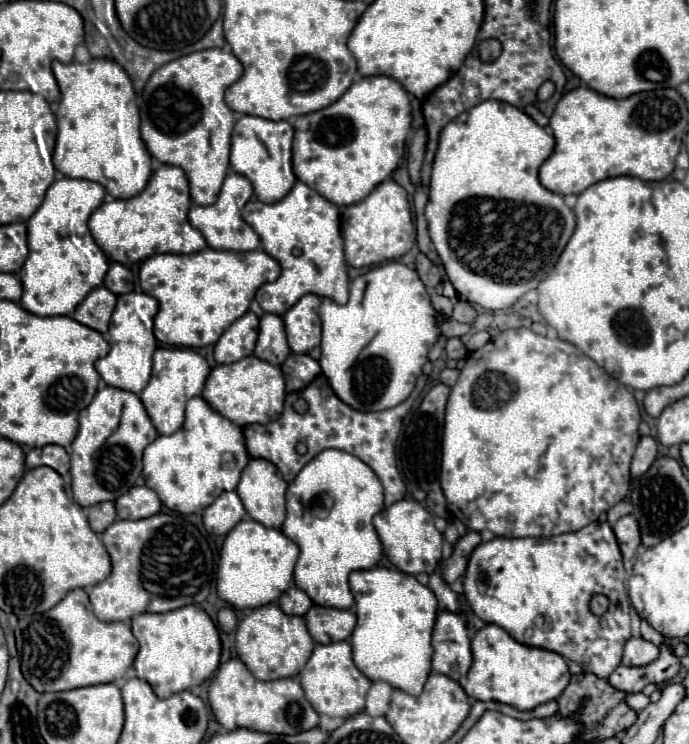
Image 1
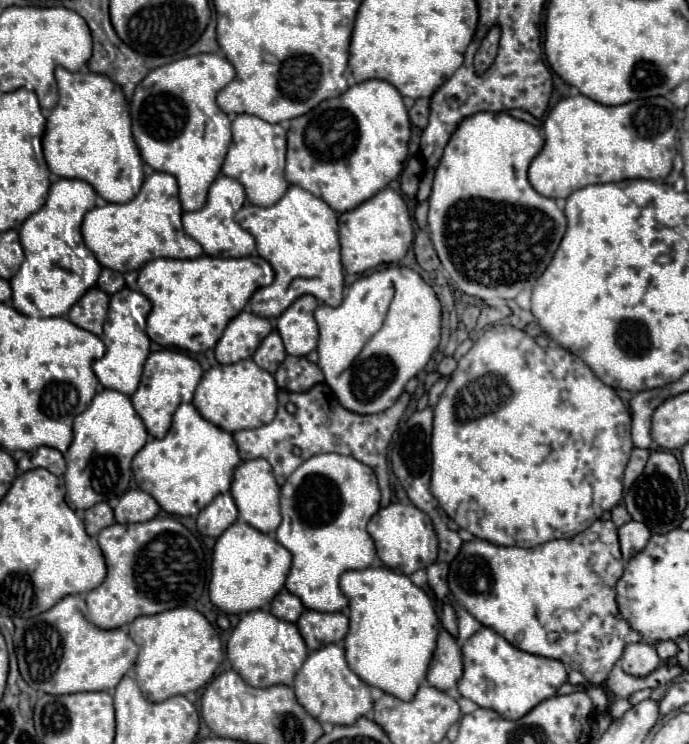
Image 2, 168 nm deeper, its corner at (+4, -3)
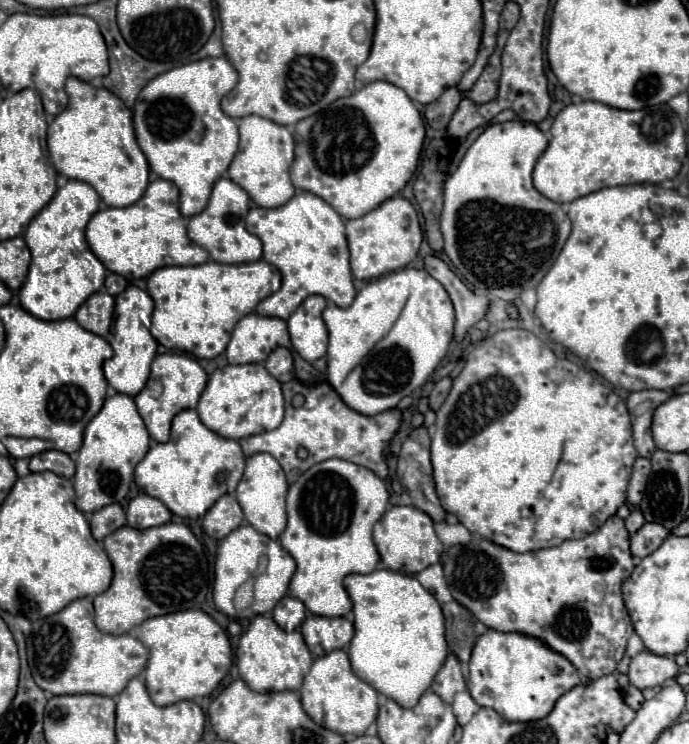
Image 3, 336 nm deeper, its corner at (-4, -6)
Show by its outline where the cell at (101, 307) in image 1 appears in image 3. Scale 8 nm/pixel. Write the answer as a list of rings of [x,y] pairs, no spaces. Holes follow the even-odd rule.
[[[98,291],[90,299],[86,299],[86,303],[82,303],[82,307],[76,311],[76,321],[84,329],[104,337],[110,331],[112,313],[114,313],[114,297],[108,295],[106,291]]]

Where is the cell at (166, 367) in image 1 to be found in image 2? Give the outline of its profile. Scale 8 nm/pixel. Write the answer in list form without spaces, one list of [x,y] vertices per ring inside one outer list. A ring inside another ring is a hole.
[[[158,350],[152,352],[146,360],[142,382],[132,394],[132,404],[138,416],[142,418],[146,430],[154,438],[164,438],[172,426],[172,416],[182,400],[192,400],[194,390],[202,378],[202,366],[180,350]]]

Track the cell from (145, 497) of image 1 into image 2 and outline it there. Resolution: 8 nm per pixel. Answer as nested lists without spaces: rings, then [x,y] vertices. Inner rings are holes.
[[[128,490],[120,498],[118,506],[114,508],[116,522],[120,522],[120,524],[146,522],[146,520],[156,518],[158,512],[160,512],[158,502],[148,492],[142,492],[142,490]]]

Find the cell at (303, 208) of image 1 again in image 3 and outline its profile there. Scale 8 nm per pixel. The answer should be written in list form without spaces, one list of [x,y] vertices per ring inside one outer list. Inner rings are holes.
[[[300,191],[282,207],[254,207],[246,217],[246,229],[262,241],[264,261],[278,267],[282,273],[282,287],[258,303],[258,315],[288,319],[292,311],[314,293],[338,307],[350,307],[356,287],[348,261],[344,221],[324,199],[314,193]]]

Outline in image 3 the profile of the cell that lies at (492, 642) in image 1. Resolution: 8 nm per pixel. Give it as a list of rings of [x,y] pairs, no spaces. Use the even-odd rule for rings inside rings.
[[[488,629],[472,649],[466,687],[480,707],[498,711],[506,721],[536,721],[544,719],[554,703],[580,681],[576,667],[544,641],[522,633]]]

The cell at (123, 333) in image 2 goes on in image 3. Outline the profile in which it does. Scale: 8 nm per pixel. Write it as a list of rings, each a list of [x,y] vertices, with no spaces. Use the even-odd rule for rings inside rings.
[[[130,285],[124,293],[116,295],[116,307],[114,307],[114,327],[108,337],[114,357],[104,363],[104,375],[108,379],[108,385],[114,387],[118,393],[124,395],[138,395],[142,387],[146,385],[146,379],[150,375],[150,363],[156,355],[156,339],[150,333],[151,314],[153,300],[150,295],[134,285]]]

